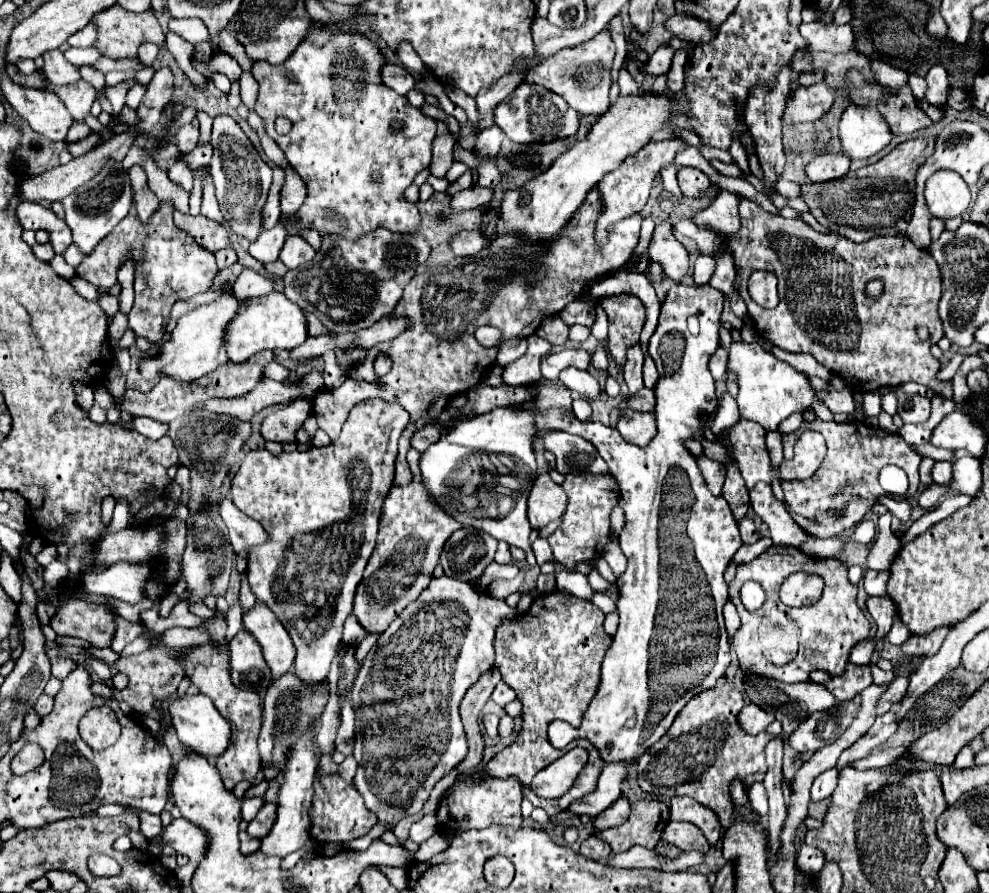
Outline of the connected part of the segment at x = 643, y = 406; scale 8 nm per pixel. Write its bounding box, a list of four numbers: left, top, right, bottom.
[626,388,654,412]

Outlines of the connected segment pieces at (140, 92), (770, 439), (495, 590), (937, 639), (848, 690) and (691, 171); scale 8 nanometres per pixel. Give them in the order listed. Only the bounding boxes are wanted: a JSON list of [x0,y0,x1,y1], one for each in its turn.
[[126,84,146,110],[766,430,784,472],[488,576,522,598],[902,626,948,656],[828,664,872,702],[678,168,710,198]]

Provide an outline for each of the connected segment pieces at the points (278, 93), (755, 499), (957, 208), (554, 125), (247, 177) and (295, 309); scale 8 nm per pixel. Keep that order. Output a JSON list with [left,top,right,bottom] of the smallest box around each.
[[252,22,436,240],[748,482,806,546],[924,170,970,220],[496,82,580,144],[210,114,272,242],[224,292,306,362]]

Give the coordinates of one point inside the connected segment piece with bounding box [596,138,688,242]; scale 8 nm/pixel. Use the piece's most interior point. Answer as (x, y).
(625, 191)

